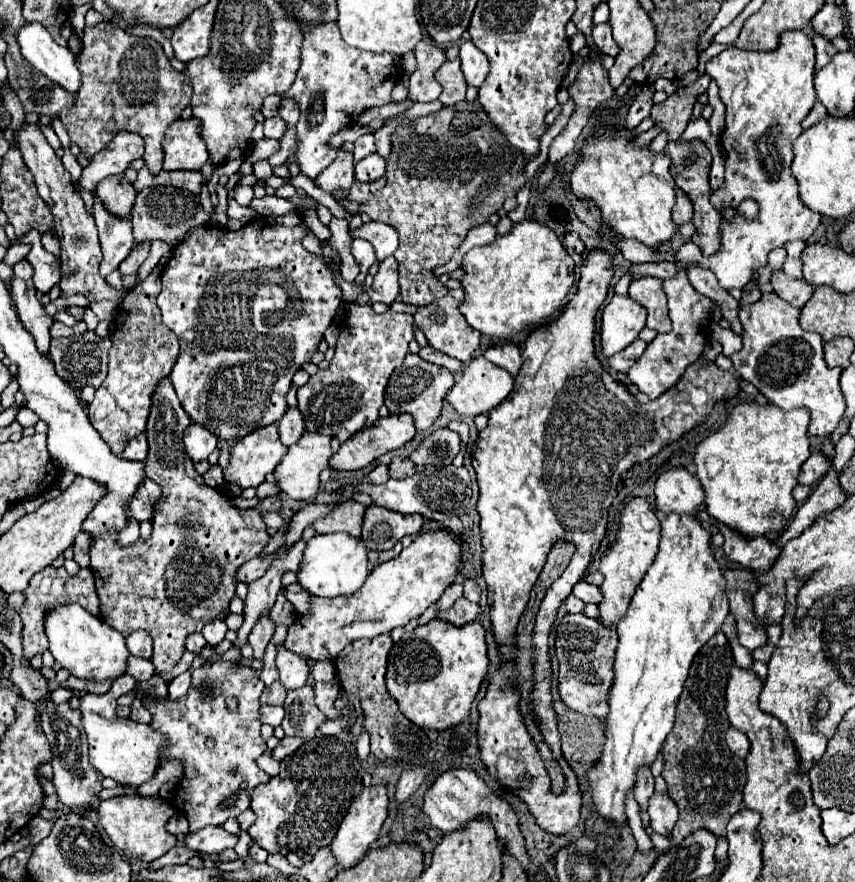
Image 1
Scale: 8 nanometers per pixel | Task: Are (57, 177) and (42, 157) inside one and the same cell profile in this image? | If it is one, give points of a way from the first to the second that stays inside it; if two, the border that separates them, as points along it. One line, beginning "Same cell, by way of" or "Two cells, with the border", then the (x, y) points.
Same cell, by way of (45, 167)

